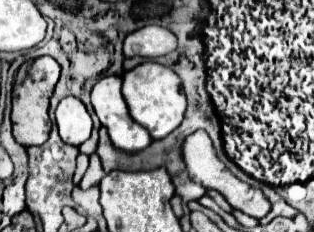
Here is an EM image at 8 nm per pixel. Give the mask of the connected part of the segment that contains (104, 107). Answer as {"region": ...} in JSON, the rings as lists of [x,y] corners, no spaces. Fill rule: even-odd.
{"region":[[[106,76],[98,80],[98,84],[92,88],[92,106],[102,126],[108,128],[110,140],[116,148],[138,152],[150,146],[152,136],[130,116],[128,104],[122,96],[120,76]]]}

